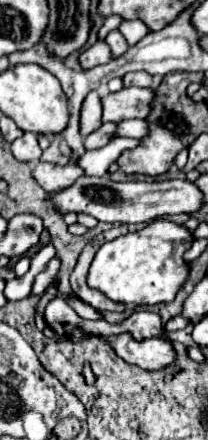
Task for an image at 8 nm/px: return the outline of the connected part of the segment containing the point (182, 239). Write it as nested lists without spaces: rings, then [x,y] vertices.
[[[164,218],[152,220],[146,228],[124,234],[98,248],[90,264],[88,286],[102,292],[112,302],[122,304],[154,306],[172,302],[178,288],[186,282],[188,276],[188,264],[182,260],[182,256],[190,248],[190,244],[192,234],[184,226]]]

